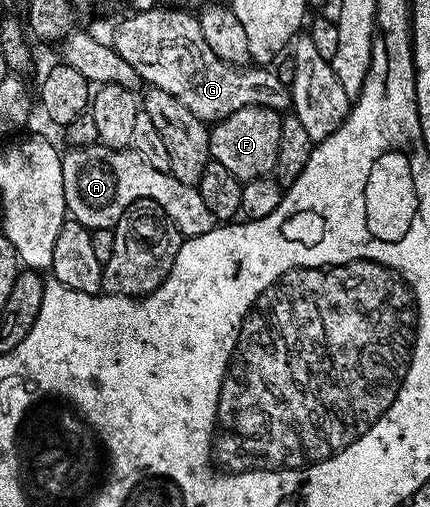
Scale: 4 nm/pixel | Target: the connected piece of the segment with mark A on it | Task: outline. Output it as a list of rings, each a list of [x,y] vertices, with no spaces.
[[[97,143],[86,147],[72,147],[67,151],[69,153],[65,152],[60,159],[66,213],[71,220],[82,223],[87,229],[112,229],[118,223],[121,215],[130,206],[137,203],[157,205],[174,223],[174,227],[180,232],[181,238],[184,239],[206,235],[206,231],[216,228],[217,219],[214,215],[210,215],[210,207],[206,207],[197,186],[182,183],[178,179],[174,179],[171,173],[163,173],[154,167],[150,167],[150,163],[146,163],[142,154],[133,151],[131,148],[111,149]]]

